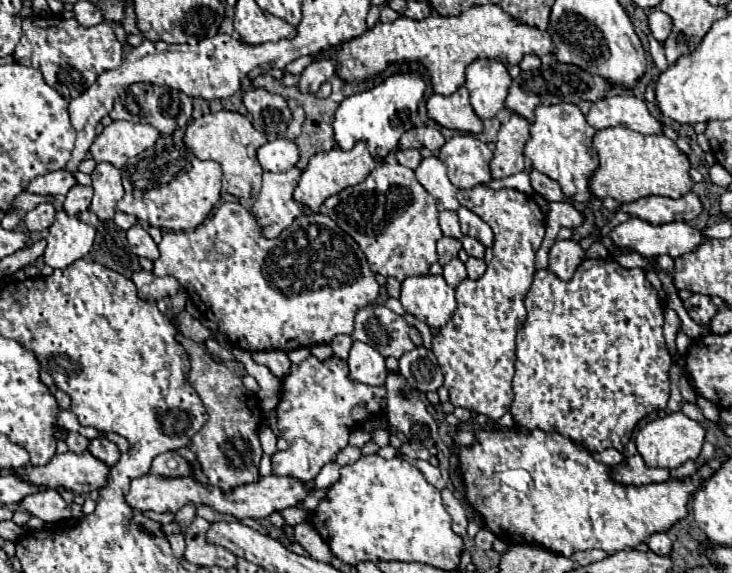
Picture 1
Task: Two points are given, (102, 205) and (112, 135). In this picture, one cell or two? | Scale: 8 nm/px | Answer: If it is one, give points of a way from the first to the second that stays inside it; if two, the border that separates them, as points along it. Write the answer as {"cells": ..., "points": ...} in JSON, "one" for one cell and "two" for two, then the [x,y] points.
{"cells":"two","points":[[97,163],[107,162],[121,169]]}

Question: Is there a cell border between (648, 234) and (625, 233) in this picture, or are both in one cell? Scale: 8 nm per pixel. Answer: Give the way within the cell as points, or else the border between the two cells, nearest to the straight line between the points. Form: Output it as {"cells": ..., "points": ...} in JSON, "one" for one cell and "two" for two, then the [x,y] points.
{"cells":"one","points":[[636,233]]}

